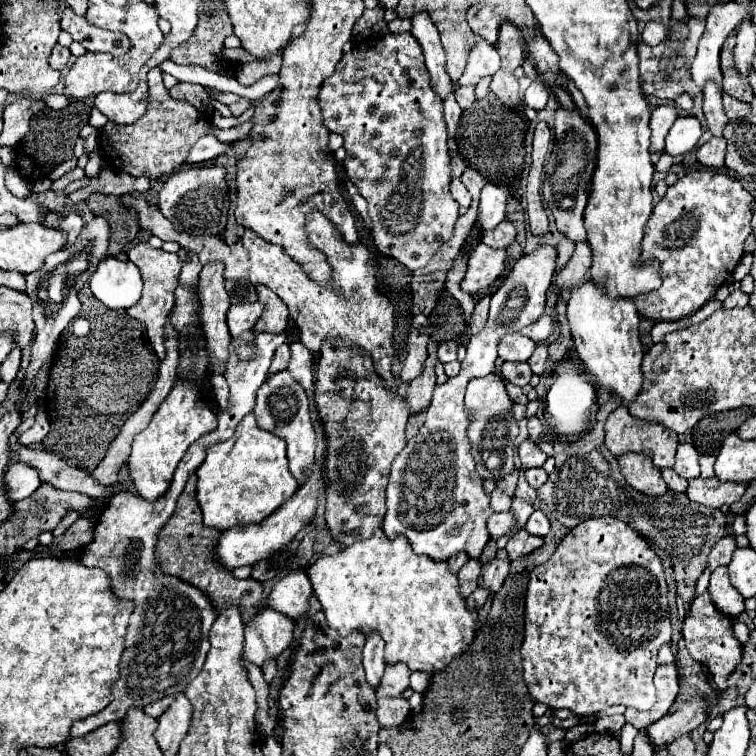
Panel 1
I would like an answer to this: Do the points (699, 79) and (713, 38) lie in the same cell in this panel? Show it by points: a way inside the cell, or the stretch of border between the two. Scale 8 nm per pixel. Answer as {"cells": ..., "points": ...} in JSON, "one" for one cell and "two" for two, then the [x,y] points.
{"cells":"one","points":[[709,60]]}

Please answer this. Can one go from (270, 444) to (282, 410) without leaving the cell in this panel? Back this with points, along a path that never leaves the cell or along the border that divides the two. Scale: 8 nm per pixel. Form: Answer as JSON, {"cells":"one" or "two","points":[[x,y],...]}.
{"cells":"two","points":[[253,413],[260,429],[273,433],[286,442],[289,468],[299,486]]}

